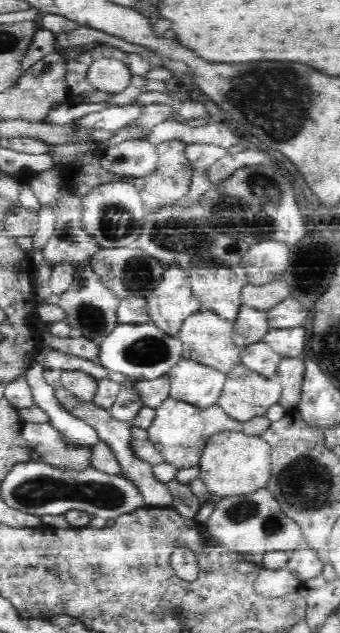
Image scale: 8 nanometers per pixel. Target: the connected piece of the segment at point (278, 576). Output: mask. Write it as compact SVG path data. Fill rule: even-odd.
M263 567L254 580L254 590L264 598L278 598L299 590L301 580L290 569L284 567L270 570Z

